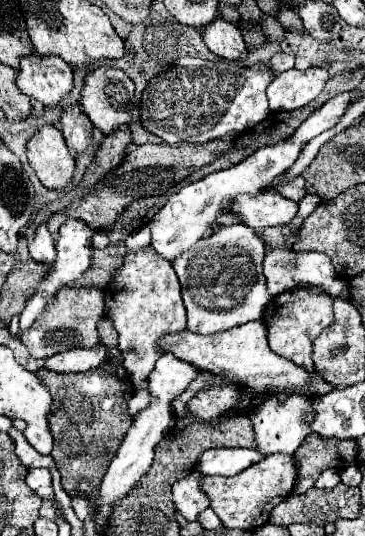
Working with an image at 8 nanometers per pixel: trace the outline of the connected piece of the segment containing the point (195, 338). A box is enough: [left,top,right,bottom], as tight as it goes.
[159,321,335,397]

